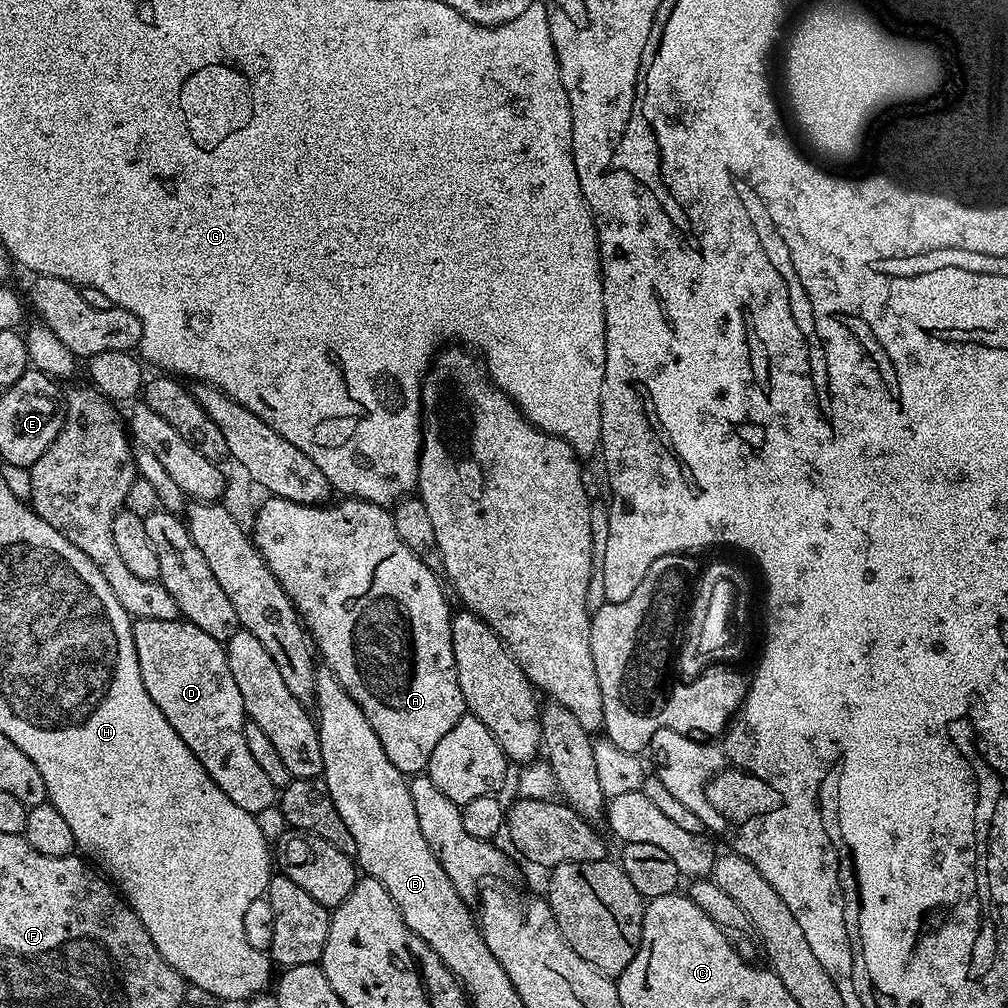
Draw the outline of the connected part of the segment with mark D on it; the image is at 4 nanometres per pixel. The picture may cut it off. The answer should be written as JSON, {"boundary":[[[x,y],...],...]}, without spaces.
{"boundary":[[[183,618],[133,619],[132,637],[146,694],[154,698],[154,706],[166,714],[166,722],[178,730],[178,738],[190,746],[226,798],[252,815],[275,805],[278,790],[246,746],[244,703],[230,674],[225,645]]]}

